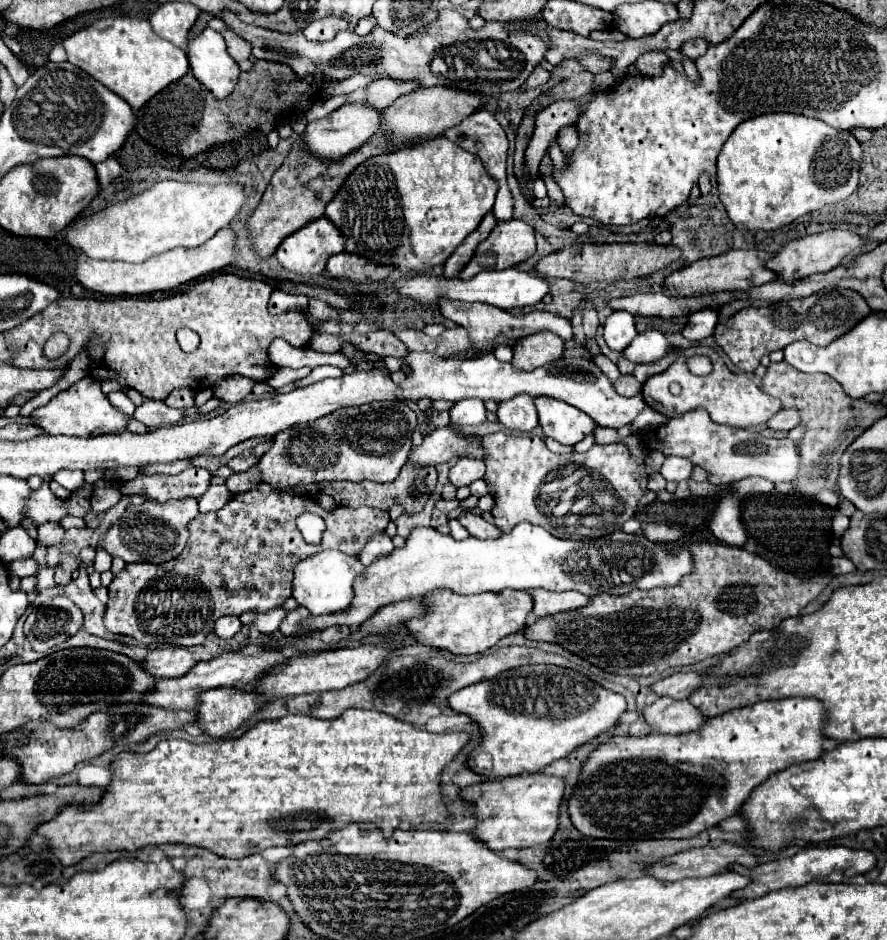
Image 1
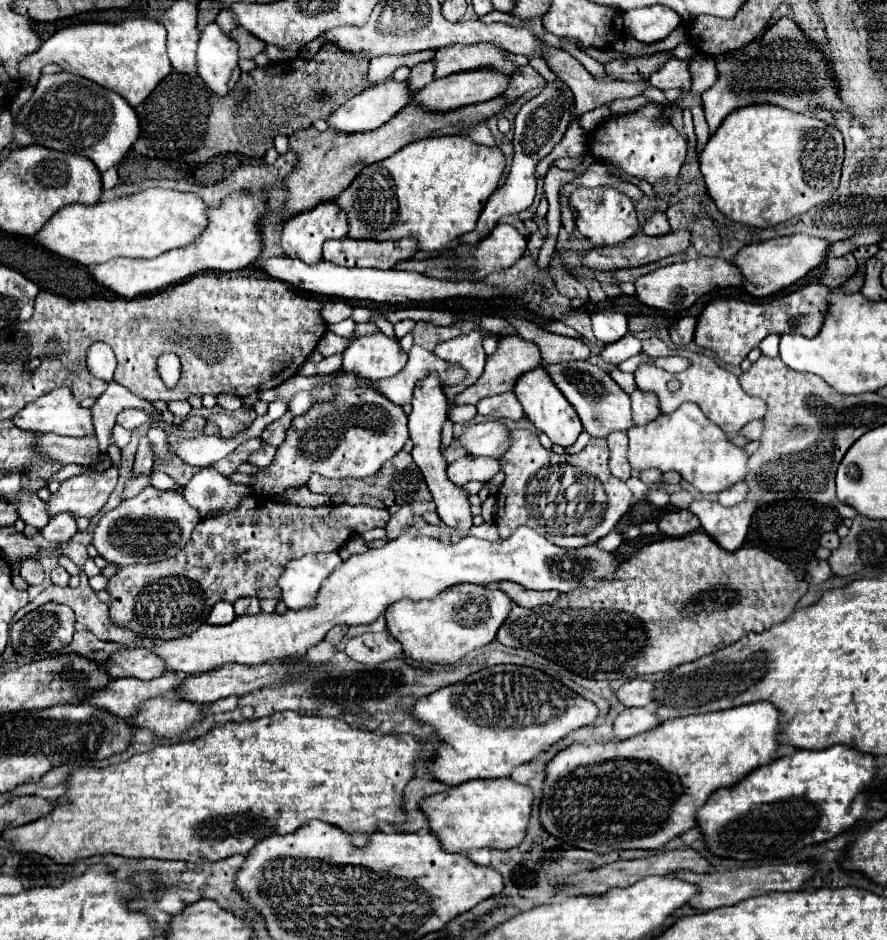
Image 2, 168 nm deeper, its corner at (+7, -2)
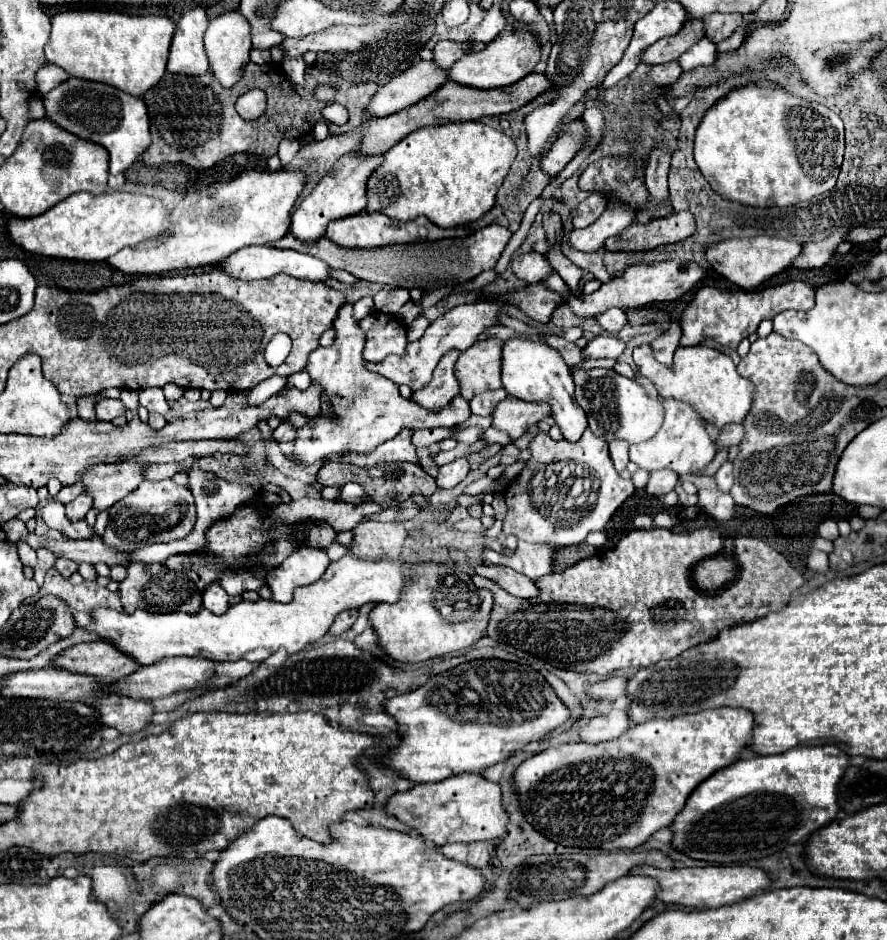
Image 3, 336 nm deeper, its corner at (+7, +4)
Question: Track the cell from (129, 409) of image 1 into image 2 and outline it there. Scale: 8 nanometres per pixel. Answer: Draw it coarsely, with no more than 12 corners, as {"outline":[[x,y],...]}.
{"outline":[[119,383],[91,407],[99,449],[107,452],[117,415],[127,407],[155,413],[149,401]]}

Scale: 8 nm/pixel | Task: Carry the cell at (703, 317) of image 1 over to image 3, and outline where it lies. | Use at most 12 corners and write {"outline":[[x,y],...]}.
{"outline":[[679,323],[651,341],[655,359],[671,365],[679,347]]}

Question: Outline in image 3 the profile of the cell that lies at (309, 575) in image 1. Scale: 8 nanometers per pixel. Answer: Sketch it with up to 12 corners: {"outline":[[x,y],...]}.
{"outline":[[297,547],[269,573],[279,603],[291,601],[295,587],[311,585],[325,573],[323,549]]}

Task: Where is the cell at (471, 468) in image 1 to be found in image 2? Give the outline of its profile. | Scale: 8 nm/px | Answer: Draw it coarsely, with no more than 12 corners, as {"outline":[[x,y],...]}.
{"outline":[[461,457],[447,467],[455,485],[489,481],[499,471],[497,459]]}

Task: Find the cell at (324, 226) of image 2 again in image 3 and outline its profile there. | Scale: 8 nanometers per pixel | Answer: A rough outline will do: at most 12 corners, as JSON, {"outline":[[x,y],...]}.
{"outline":[[359,149],[295,209],[291,233],[317,241],[329,221],[361,213],[383,155]]}

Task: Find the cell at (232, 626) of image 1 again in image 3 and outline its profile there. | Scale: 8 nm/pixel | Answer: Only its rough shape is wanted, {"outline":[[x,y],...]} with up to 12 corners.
{"outline":[[209,585],[203,593],[203,607],[225,613],[225,589]]}

